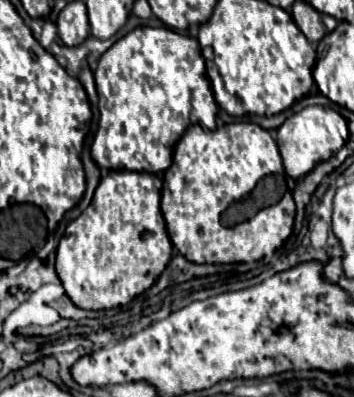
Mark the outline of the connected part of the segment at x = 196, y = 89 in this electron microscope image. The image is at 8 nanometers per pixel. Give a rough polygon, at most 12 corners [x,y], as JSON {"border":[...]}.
{"border":[[138,27],[94,77],[98,167],[162,173],[218,105],[194,37]]}

